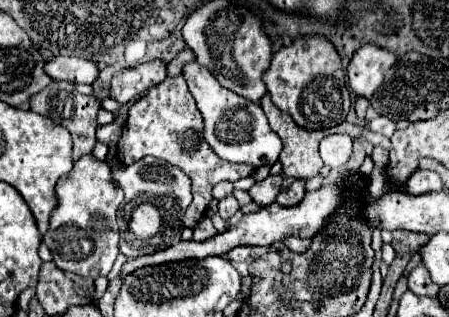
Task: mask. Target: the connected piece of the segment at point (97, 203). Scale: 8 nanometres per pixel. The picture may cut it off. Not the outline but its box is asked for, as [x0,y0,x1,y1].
[43,155,123,279]

